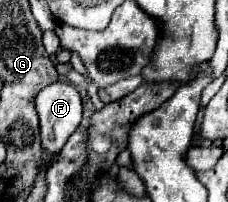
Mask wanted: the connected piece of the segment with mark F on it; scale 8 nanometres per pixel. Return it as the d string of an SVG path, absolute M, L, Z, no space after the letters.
M54 82L36 96L40 130L44 132L44 150L58 154L68 136L82 120L82 98L72 84Z

